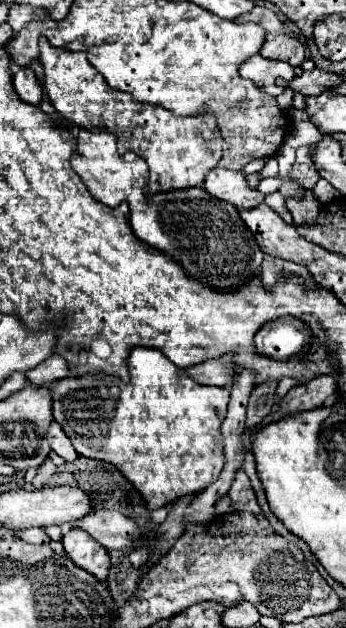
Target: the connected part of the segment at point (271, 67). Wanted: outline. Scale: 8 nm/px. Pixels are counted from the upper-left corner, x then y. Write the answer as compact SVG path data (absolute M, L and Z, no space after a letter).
M254 54L252 58L248 58L242 66L240 66L240 76L252 80L254 84L260 86L266 82L274 82L276 78L284 78L284 80L292 80L294 78L294 68L290 68L290 64L282 64L282 62L274 62L274 60L266 60L258 54Z

